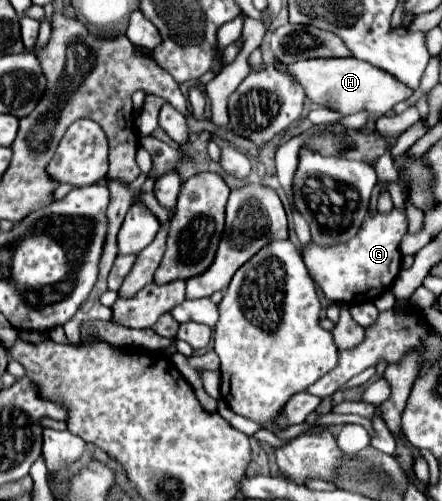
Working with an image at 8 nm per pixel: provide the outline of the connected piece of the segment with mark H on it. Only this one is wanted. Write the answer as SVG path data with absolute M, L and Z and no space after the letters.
M313 58L313 60L299 60L295 64L275 64L275 68L289 72L295 80L299 80L305 88L305 94L329 110L341 112L341 114L355 114L355 112L369 112L373 114L373 122L365 122L361 126L361 132L373 132L375 120L383 116L387 110L391 110L397 102L409 98L413 94L411 88L407 88L403 82L399 82L393 74L371 66L363 60L355 58Z

